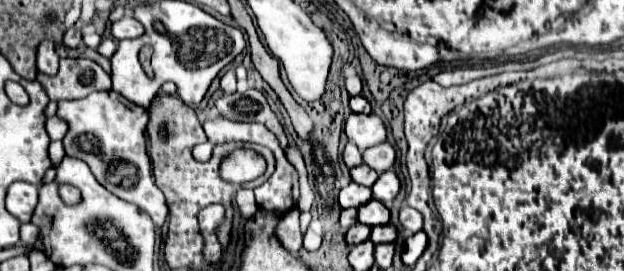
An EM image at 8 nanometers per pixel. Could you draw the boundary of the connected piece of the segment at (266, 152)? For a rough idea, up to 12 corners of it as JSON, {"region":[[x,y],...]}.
{"region":[[262,145],[254,147],[258,153],[264,155],[268,169],[262,175],[262,181],[266,181],[274,173],[274,155],[270,149]]}

